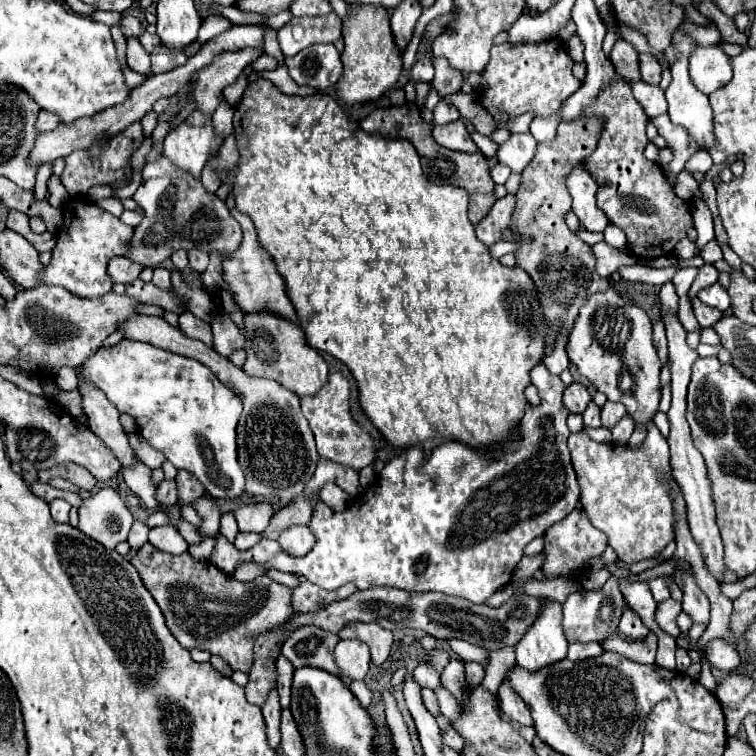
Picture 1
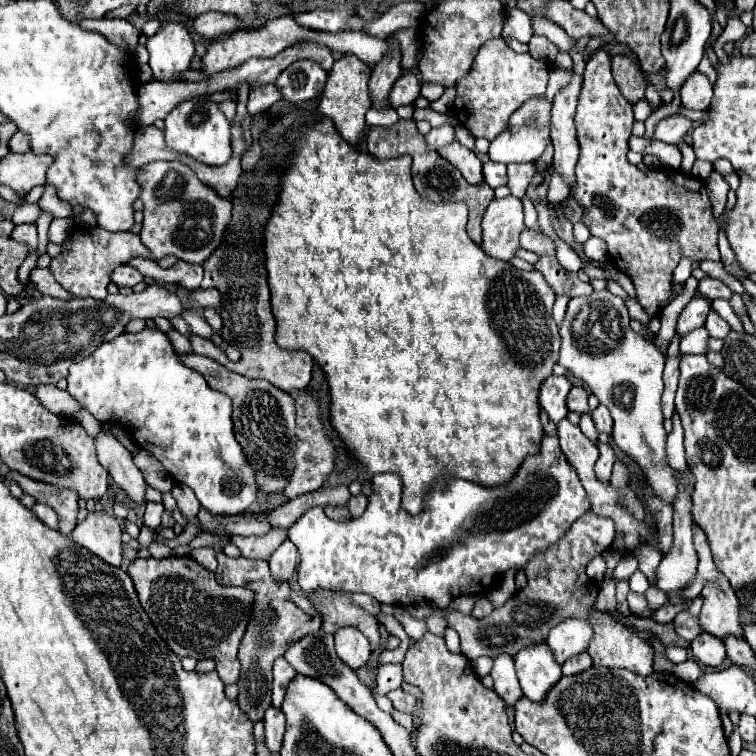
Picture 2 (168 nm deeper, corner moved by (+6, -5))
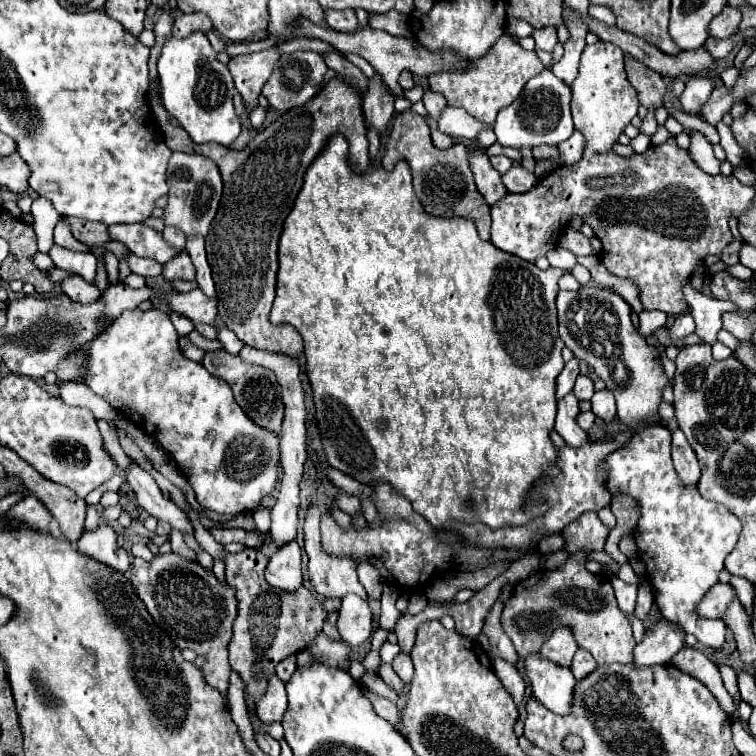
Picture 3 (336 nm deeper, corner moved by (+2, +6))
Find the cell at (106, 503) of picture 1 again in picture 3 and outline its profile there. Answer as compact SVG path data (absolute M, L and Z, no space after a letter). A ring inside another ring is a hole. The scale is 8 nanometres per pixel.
M105 521L97 527L97 531L85 531L77 543L77 549L81 555L99 561L103 565L109 565L119 573L127 573L131 567L127 551L117 549L115 531Z

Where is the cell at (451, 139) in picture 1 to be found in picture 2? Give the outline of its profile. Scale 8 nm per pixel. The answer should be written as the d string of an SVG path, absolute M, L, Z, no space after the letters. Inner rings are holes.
M453 140L447 146L441 146L437 150L447 162L451 162L455 168L461 170L461 174L465 176L465 180L469 184L481 184L483 182L483 172L481 172L481 160L477 158L477 154L469 148L465 148L463 144L459 144L457 140Z

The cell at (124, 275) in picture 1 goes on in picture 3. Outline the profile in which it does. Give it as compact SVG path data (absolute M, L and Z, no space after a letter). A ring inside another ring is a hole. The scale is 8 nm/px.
M129 255L129 267L133 273L141 275L141 277L159 277L163 273L163 265L153 261L153 259L145 259L145 257L137 257L137 255Z

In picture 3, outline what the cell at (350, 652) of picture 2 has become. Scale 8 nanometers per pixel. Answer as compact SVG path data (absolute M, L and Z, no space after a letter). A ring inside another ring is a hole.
M353 593L345 595L337 629L341 633L341 639L351 647L359 647L363 641L367 641L371 637L371 609L367 601Z

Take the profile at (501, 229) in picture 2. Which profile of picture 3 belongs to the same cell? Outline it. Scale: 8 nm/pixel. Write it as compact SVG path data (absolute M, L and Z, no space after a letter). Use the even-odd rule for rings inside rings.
M597 41L595 45L587 45L583 55L581 55L581 65L579 65L579 75L575 77L573 85L571 85L571 91L573 91L573 99L571 99L571 113L573 113L573 123L575 123L575 129L583 133L583 137L587 139L587 145L585 145L585 151L583 151L583 157L575 163L575 165L569 165L569 167L557 167L553 169L549 175L541 177L537 181L537 185L527 191L527 193L509 193L507 197L503 197L501 201L497 201L497 205L491 209L491 217L493 217L493 225L491 225L491 243L495 247L499 247L501 251L505 253L511 253L511 255L517 255L519 259L523 261L529 261L529 263L535 263L539 257L545 257L547 251L553 249L557 245L557 237L561 233L561 229L567 227L567 221L575 215L575 217L581 217L593 231L595 231L595 237L603 243L603 251L601 251L601 263L607 267L609 273L617 275L617 277L625 277L625 279L631 279L637 283L637 289L639 289L639 301L643 305L643 309L647 311L663 311L667 315L679 315L679 313L685 313L687 311L687 301L683 297L683 285L685 281L691 279L691 275L699 269L699 265L705 263L705 257L707 255L721 255L721 251L733 241L733 235L729 231L729 217L735 217L739 219L747 209L751 209L751 203L753 203L753 197L755 197L755 189L753 187L747 187L747 185L741 185L733 175L725 177L725 175L707 175L705 171L701 171L697 167L697 163L691 159L689 151L677 147L675 143L675 137L669 137L663 145L653 145L649 147L645 153L635 153L631 157L619 157L611 151L611 147L615 145L617 137L623 133L623 129L629 125L629 121L637 115L637 109L639 109L639 101L637 101L637 93L633 89L633 85L627 81L627 75L625 75L625 69L623 69L623 51L611 43L605 43L605 41Z

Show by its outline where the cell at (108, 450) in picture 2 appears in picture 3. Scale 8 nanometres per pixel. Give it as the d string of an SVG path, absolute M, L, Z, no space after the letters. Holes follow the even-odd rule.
M131 463L127 469L125 469L125 477L127 477L127 483L133 487L135 491L135 497L137 497L137 503L151 515L155 517L157 521L165 521L169 523L173 529L179 529L181 533L193 533L191 529L191 523L189 519L185 517L185 513L171 501L171 499L165 499L161 489L157 487L155 479L145 473L145 469L137 467L137 463Z

